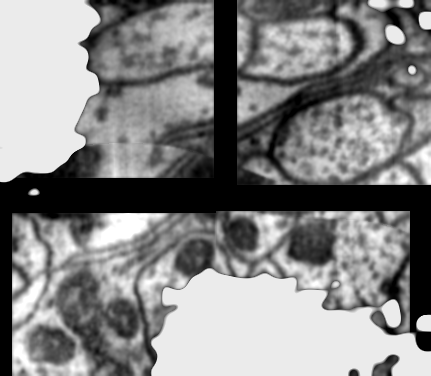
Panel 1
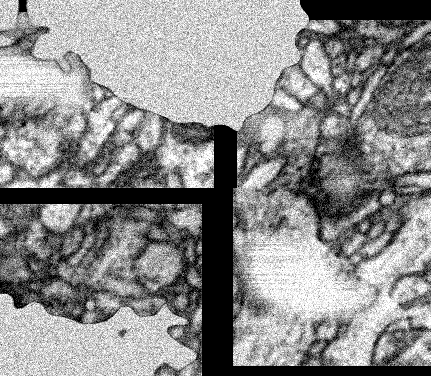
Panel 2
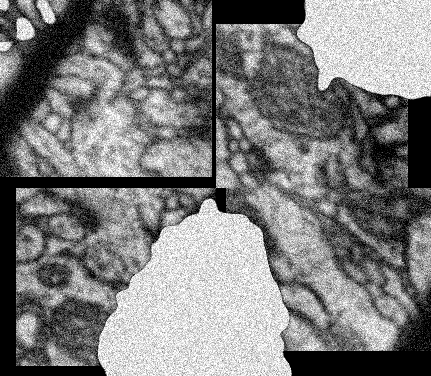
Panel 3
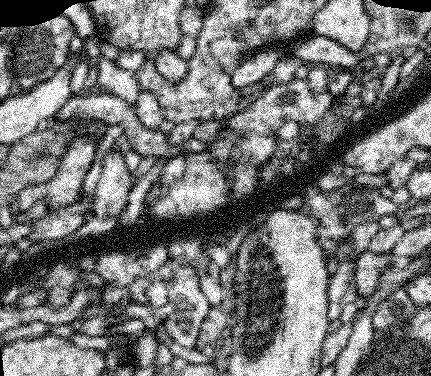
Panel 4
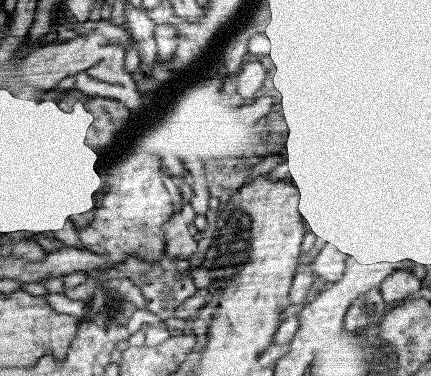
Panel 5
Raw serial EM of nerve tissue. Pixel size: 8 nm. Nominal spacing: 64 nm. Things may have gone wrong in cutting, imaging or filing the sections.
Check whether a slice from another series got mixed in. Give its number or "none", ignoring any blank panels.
1

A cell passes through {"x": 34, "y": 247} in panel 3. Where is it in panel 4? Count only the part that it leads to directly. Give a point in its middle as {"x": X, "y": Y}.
{"x": 317, "y": 78}

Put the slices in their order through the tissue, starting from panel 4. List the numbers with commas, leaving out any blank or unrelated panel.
4, 5, 2, 3

